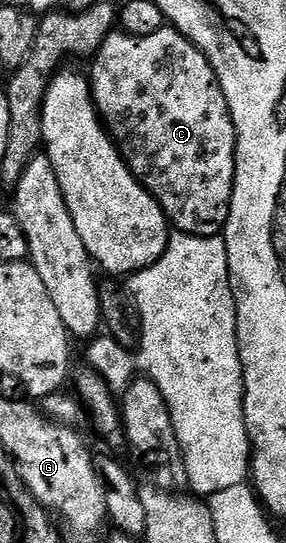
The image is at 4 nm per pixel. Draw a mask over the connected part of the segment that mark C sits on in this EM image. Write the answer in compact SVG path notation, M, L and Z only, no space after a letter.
M171 27L145 37L113 31L95 53L92 63L90 84L96 111L130 172L164 208L171 228L195 237L223 234L236 174L236 128L226 95L204 52Z

